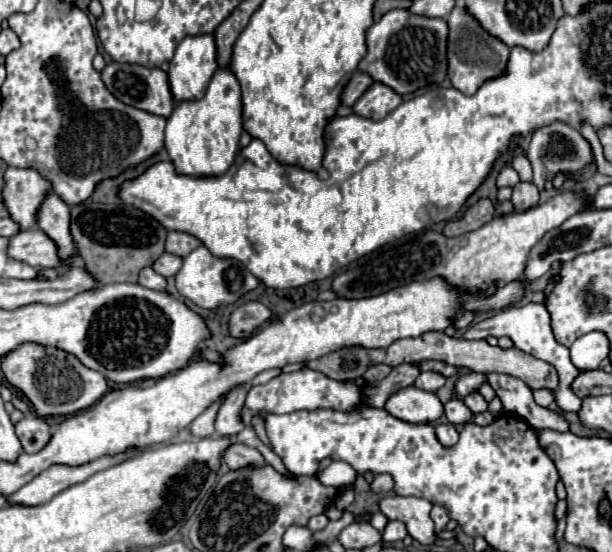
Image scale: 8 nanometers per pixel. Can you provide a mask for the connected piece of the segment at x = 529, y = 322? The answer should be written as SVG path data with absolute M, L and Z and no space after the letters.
M530 302L526 306L516 306L516 308L502 310L502 312L494 314L494 316L490 316L490 318L486 318L486 320L470 326L462 334L462 338L466 338L466 340L482 340L486 336L496 336L496 338L508 336L518 350L530 352L532 356L542 358L544 362L550 362L556 368L556 372L558 372L558 388L554 390L554 402L558 404L558 408L562 412L576 412L576 410L580 410L580 402L582 400L572 392L572 382L574 382L576 375L579 374L579 370L571 362L568 348L562 346L554 338L554 332L552 332L552 326L550 326L550 314L548 314L548 310L546 310L544 304Z

